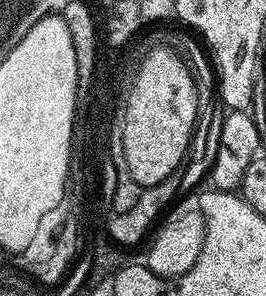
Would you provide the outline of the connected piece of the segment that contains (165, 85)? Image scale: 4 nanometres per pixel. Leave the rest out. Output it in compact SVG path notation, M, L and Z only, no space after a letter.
M162 47L162 49L153 49L138 64L135 69L133 78L133 87L130 91L129 102L126 105L126 121L123 123L123 155L127 159L127 171L131 171L131 179L135 179L135 183L139 183L142 189L163 183L163 179L167 179L172 173L178 172L182 167L181 160L187 157L191 149L193 140L193 126L197 124L197 96L195 95L195 83L191 79L191 75L187 71L187 67L183 65L183 60L179 59L179 55L173 49Z

